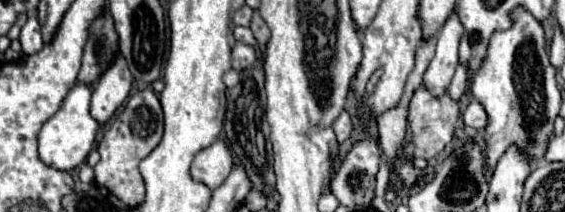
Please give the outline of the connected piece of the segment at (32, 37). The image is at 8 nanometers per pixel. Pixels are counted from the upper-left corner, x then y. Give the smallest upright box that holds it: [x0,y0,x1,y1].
[21,17,43,55]

